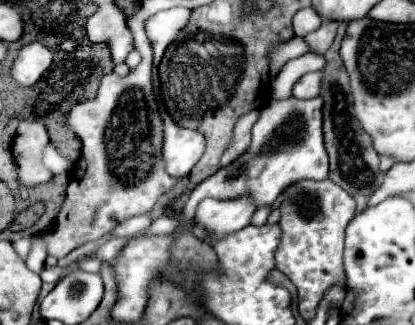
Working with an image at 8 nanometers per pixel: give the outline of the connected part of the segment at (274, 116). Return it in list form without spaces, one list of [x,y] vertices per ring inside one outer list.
[[[322,98],[270,100],[264,108],[260,108],[258,122],[252,130],[250,148],[234,162],[220,168],[214,176],[198,184],[184,206],[184,214],[190,218],[198,202],[204,198],[234,200],[246,194],[254,198],[256,208],[272,206],[282,188],[304,178],[328,178],[328,154],[322,142]]]

